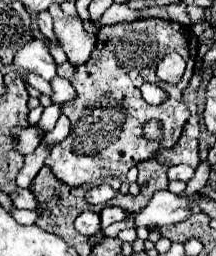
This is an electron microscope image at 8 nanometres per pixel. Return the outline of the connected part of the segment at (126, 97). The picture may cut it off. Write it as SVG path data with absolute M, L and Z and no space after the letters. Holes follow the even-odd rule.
M138 19L138 21L126 21L126 23L116 23L116 25L104 25L100 27L98 35L96 35L96 47L92 51L92 57L88 63L84 63L82 67L76 69L76 75L72 79L72 85L78 91L78 97L70 103L62 105L62 113L70 117L72 123L72 131L70 135L62 141L56 143L52 147L50 157L46 159L46 165L52 169L52 173L66 183L68 187L82 187L82 185L94 185L98 181L104 181L106 177L118 177L122 181L122 187L126 187L126 173L130 167L134 167L136 163L150 159L156 155L156 151L160 147L170 149L176 145L176 141L182 135L182 127L186 123L186 119L190 117L188 109L182 105L182 89L190 83L192 71L194 71L194 63L196 63L196 51L198 51L198 37L194 35L192 27L184 27L180 23L174 21L164 21L164 19ZM168 51L178 51L184 61L186 61L186 75L182 77L182 81L178 85L162 85L164 91L168 91L168 99L166 103L160 103L160 107L152 107L144 101L140 87L144 83L154 83L160 85L160 81L156 81L156 65L158 61L168 53ZM148 119L160 119L164 125L164 135L160 141L146 141L140 137L140 129Z

